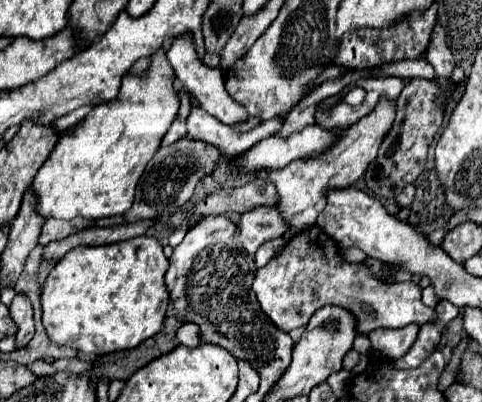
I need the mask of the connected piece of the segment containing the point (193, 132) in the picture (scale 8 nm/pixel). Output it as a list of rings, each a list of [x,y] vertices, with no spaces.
[[[195,105],[187,117],[187,137],[207,141],[219,147],[225,157],[233,157],[233,153],[243,153],[249,145],[261,141],[261,137],[269,137],[271,133],[281,129],[281,121],[265,121],[247,133],[239,133],[229,125],[223,125],[217,117],[211,117],[203,107]]]

